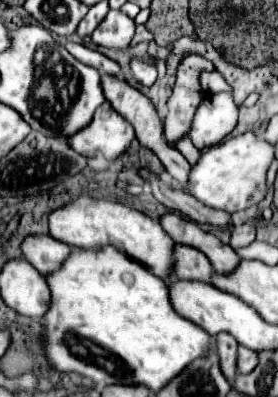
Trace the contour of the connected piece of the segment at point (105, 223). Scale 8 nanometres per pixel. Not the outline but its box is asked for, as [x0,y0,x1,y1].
[50,194,176,284]

